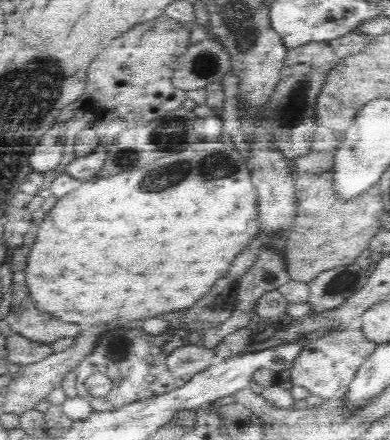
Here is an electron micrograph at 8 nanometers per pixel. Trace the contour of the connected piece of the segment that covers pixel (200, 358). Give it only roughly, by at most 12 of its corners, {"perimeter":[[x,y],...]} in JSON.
{"perimeter":[[199,344],[176,348],[165,367],[182,385],[217,361]]}

